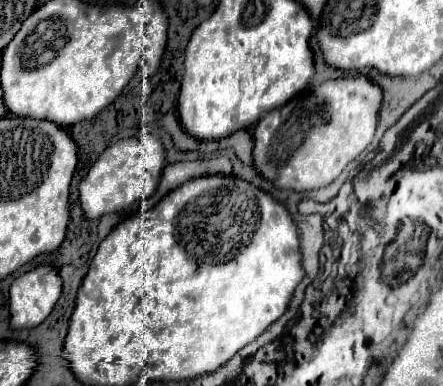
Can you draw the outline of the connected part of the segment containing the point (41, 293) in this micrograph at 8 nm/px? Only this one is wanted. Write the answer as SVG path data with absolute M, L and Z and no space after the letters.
M36 267L10 287L10 327L38 327L54 309L62 293L62 279L54 267Z

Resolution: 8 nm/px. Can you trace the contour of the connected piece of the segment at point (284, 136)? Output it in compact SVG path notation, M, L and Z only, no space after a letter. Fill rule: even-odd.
M362 75L326 81L296 95L280 109L266 113L256 125L252 133L256 171L276 189L314 191L328 187L342 173L342 169L372 143L380 101L382 89ZM308 103L314 103L318 109L322 105L322 117L304 117L302 111Z

